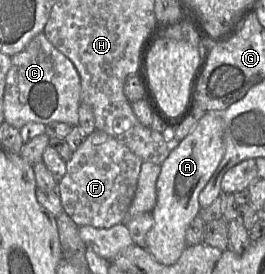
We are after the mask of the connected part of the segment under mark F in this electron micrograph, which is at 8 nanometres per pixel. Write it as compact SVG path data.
M95 130L66 162L66 174L58 183L64 211L80 226L108 229L125 220L133 200L143 161L126 145Z

